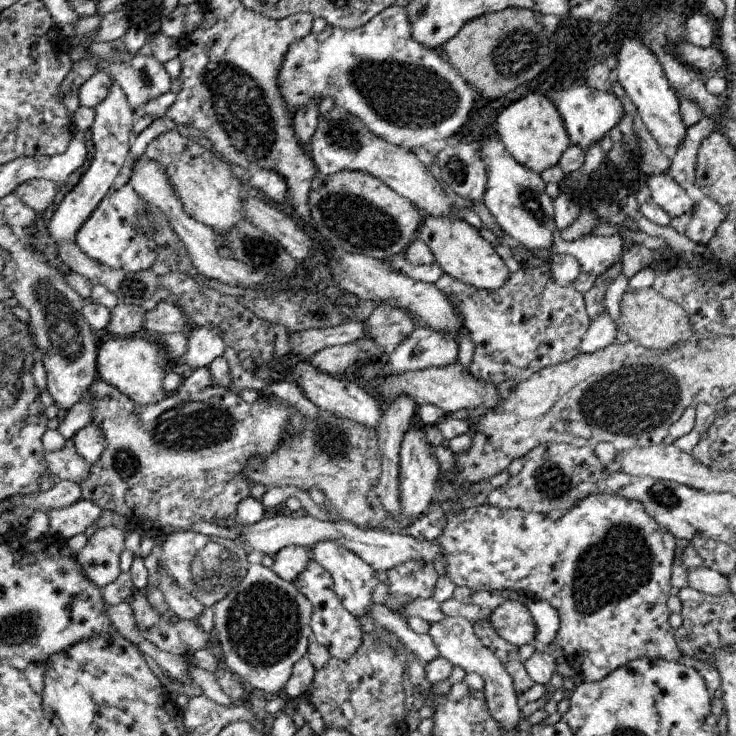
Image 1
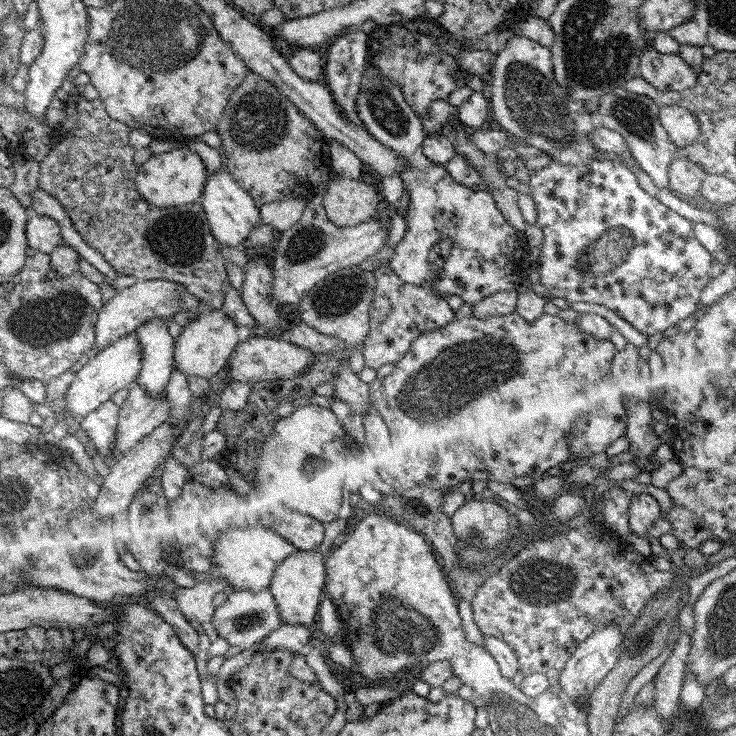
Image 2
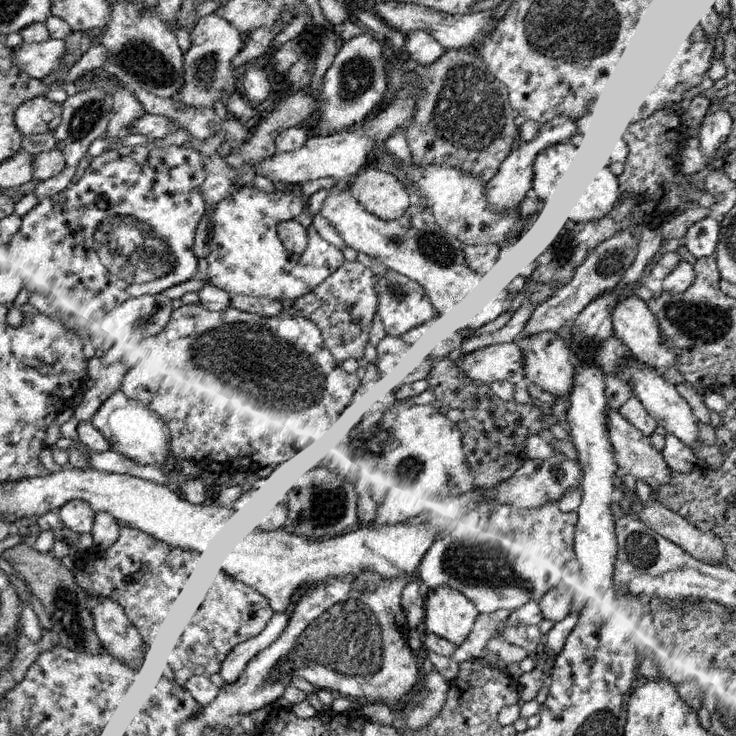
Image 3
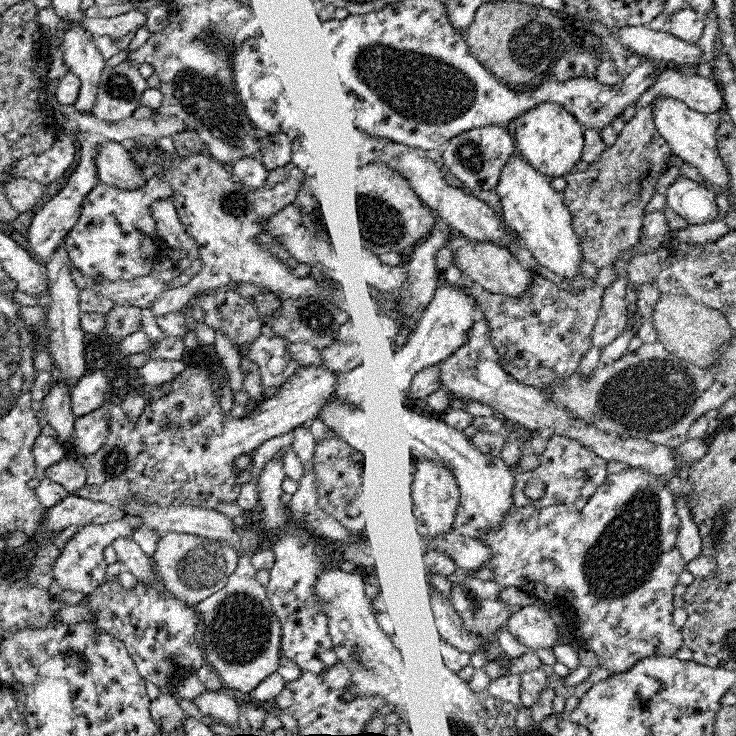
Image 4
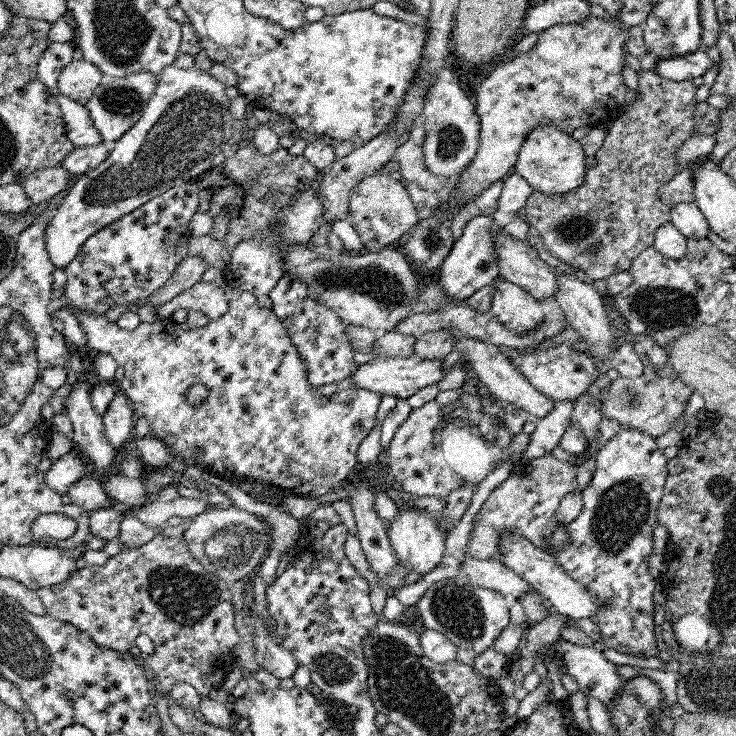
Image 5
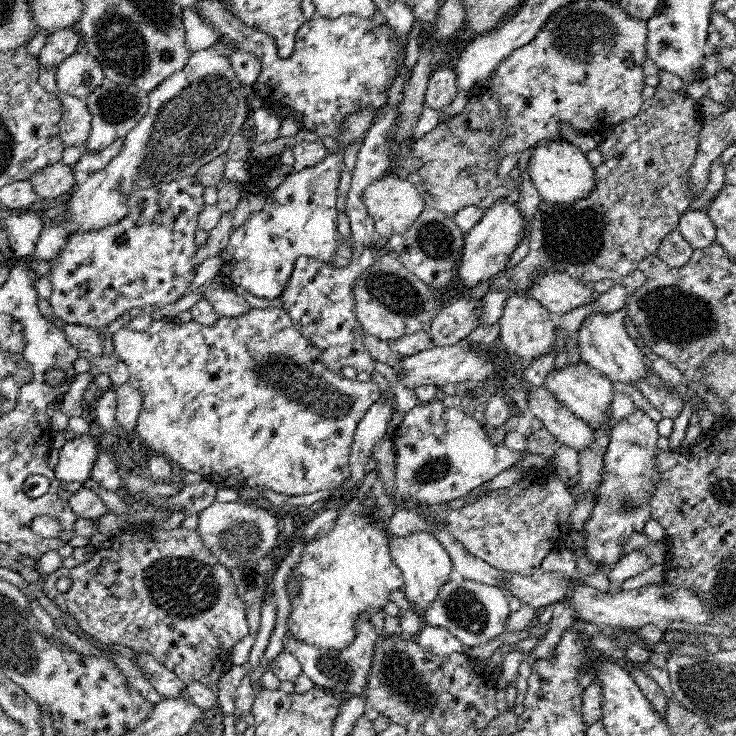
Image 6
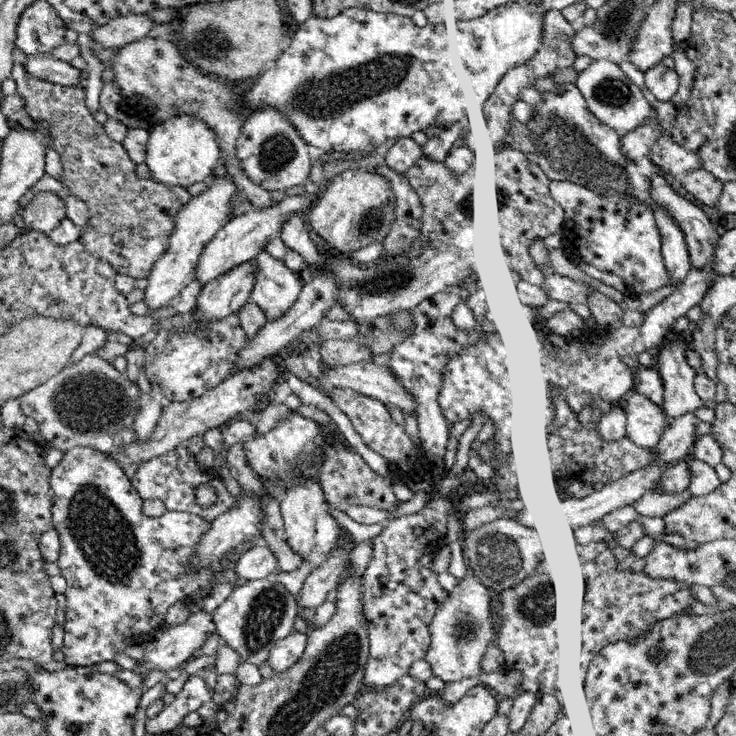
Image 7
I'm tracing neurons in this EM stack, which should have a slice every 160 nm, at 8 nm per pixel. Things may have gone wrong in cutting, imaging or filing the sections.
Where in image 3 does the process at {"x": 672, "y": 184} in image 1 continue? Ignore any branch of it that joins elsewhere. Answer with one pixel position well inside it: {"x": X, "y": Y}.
{"x": 701, "y": 241}

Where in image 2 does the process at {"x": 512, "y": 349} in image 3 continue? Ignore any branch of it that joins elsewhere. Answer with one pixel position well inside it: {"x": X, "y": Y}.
{"x": 259, "y": 359}

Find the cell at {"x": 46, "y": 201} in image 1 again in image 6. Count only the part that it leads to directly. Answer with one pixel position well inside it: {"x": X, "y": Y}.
{"x": 51, "y": 182}

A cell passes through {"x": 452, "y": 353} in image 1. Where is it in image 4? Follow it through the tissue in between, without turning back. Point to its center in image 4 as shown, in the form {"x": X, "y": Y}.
{"x": 444, "y": 327}

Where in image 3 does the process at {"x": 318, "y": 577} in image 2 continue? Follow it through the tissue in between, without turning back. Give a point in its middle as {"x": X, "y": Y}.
{"x": 449, "y": 614}

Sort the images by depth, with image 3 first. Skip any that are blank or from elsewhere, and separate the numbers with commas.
3, 2, 6, 5, 7, 4, 1

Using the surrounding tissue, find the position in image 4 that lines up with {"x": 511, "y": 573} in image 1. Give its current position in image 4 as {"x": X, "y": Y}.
{"x": 527, "y": 570}

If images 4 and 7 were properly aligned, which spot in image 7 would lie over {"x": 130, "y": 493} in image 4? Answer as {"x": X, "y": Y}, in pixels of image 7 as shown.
{"x": 614, "y": 488}

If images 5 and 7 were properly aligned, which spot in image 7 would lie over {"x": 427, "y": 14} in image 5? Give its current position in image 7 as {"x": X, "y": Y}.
{"x": 302, "y": 15}

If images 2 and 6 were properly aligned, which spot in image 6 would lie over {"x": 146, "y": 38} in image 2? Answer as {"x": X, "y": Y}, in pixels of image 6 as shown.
{"x": 597, "y": 40}

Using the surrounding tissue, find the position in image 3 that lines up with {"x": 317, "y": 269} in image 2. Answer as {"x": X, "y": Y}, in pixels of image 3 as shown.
{"x": 413, "y": 262}

